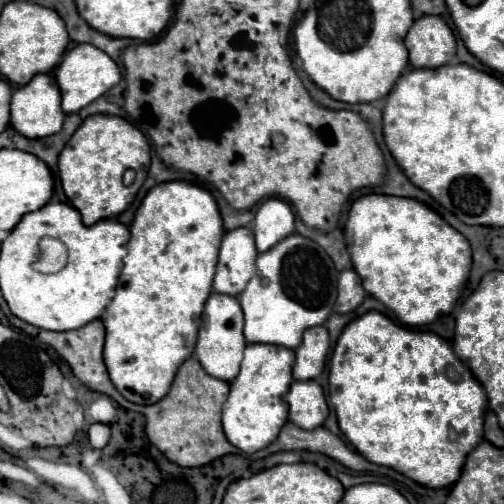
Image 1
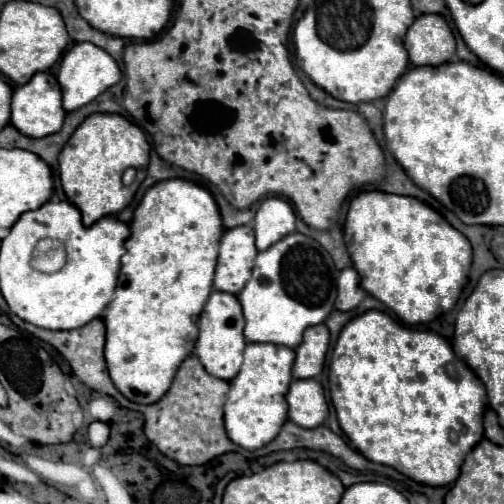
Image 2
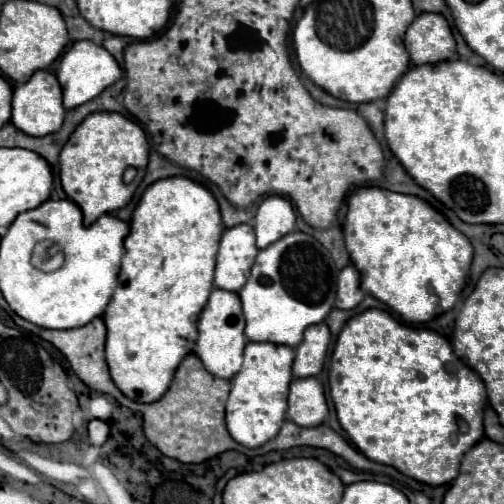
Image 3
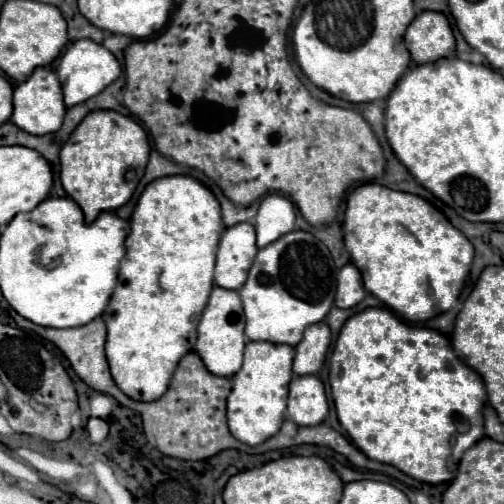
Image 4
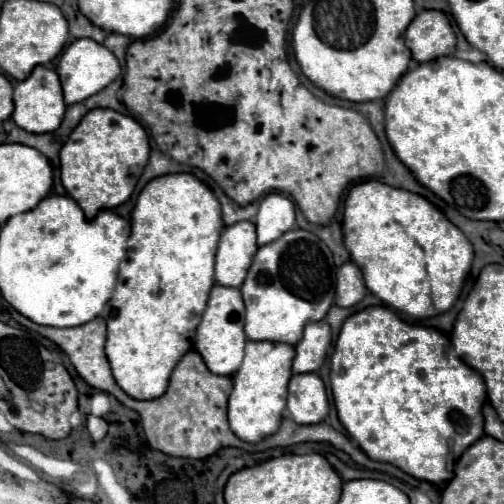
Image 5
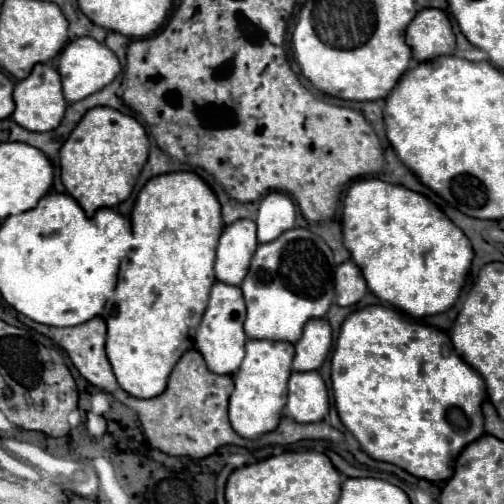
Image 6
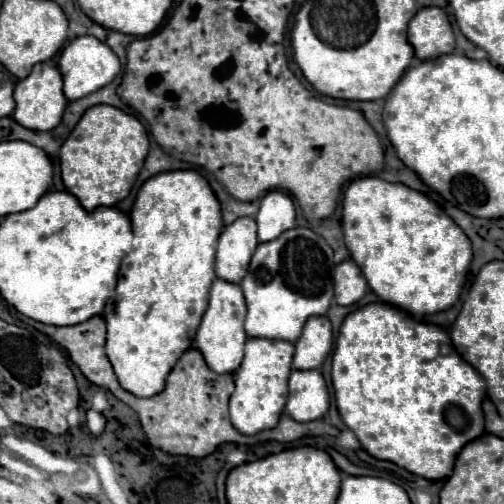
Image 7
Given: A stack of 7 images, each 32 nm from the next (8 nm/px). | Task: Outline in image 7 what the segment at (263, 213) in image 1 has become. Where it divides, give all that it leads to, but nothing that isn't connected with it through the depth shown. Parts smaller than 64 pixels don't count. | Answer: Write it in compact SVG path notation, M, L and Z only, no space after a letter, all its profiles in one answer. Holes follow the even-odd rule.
M268 192L262 198L260 212L256 216L258 222L258 240L268 242L296 226L296 208L292 198L286 192Z

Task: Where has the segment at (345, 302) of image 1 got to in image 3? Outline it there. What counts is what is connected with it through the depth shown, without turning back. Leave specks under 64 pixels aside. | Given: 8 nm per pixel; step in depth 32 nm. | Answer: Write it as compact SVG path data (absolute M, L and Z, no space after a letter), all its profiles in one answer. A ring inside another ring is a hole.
M350 264L340 270L338 274L338 294L336 294L336 308L350 310L358 306L364 298L364 290L360 286L360 274L358 270Z

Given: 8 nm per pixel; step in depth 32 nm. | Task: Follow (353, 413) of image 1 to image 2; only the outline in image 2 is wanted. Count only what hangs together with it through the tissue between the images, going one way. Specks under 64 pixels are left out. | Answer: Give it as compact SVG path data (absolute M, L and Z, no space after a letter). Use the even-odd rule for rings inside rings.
M368 310L344 326L332 352L328 380L340 428L354 448L368 460L392 466L416 482L428 486L454 482L464 456L484 438L482 416L488 398L480 378L456 358L448 340L436 332L400 324L386 312Z

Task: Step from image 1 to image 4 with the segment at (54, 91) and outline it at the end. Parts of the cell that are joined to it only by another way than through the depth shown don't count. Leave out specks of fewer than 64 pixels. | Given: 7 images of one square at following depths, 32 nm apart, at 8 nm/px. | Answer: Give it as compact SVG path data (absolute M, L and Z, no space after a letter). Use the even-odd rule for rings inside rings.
M36 68L32 76L14 88L14 114L11 121L28 134L50 134L62 126L66 106L60 96L60 80L50 68Z

